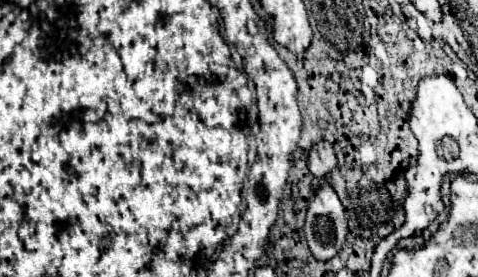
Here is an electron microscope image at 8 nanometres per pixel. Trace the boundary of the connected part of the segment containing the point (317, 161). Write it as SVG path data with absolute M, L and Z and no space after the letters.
M316 141L310 149L308 157L308 169L314 177L324 177L332 167L336 165L334 149L328 141Z

